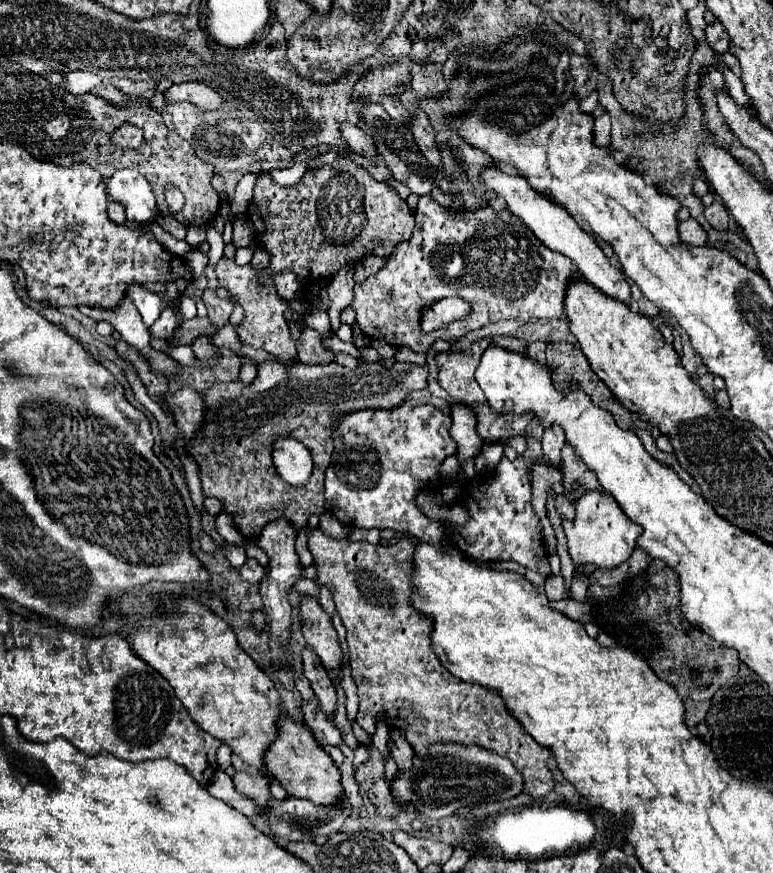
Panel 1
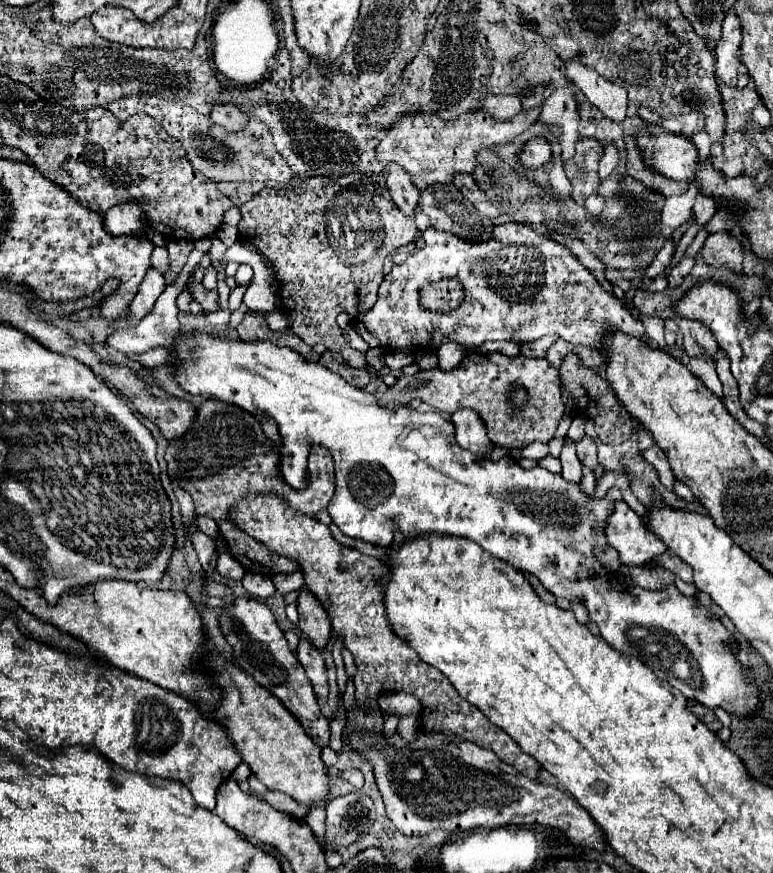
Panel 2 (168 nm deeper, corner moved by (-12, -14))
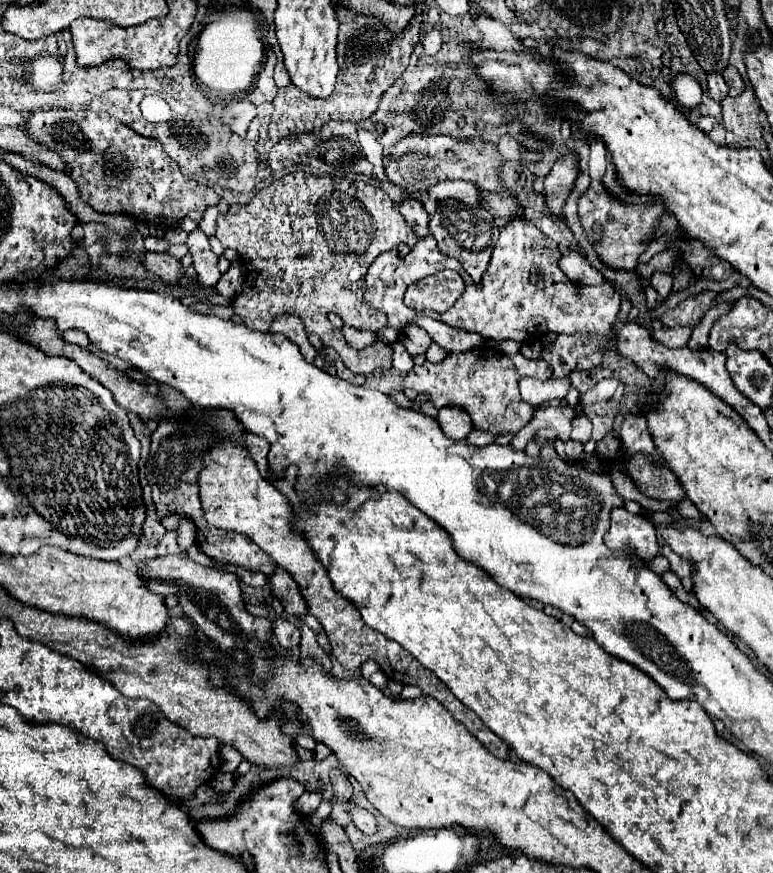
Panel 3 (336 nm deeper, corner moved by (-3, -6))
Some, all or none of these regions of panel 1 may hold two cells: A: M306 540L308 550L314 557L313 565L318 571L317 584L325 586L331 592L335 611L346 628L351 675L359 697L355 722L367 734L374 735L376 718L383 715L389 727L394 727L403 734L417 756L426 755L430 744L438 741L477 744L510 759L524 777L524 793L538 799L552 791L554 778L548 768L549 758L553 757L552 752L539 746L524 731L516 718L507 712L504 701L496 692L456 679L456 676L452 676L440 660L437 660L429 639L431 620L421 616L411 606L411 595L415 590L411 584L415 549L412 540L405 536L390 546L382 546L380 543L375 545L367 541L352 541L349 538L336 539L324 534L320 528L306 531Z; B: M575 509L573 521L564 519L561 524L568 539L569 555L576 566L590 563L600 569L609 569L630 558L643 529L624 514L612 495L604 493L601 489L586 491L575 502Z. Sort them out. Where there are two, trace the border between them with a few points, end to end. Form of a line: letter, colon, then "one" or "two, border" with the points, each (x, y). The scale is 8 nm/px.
A: one
B: one

